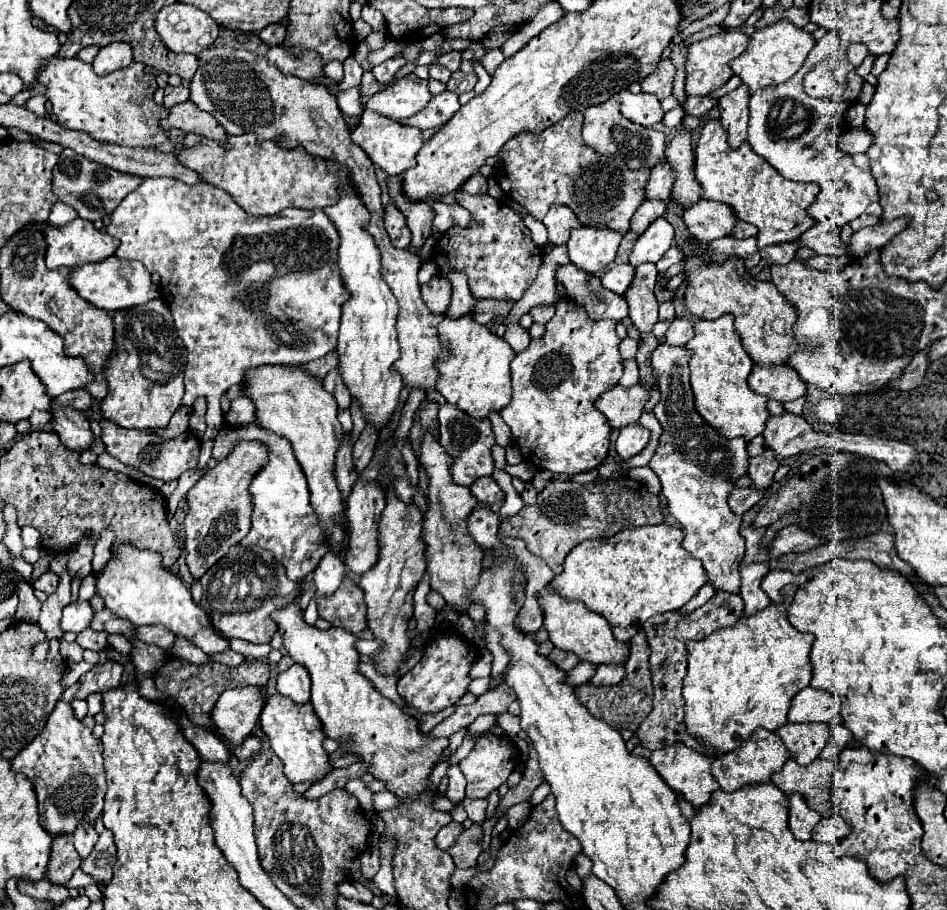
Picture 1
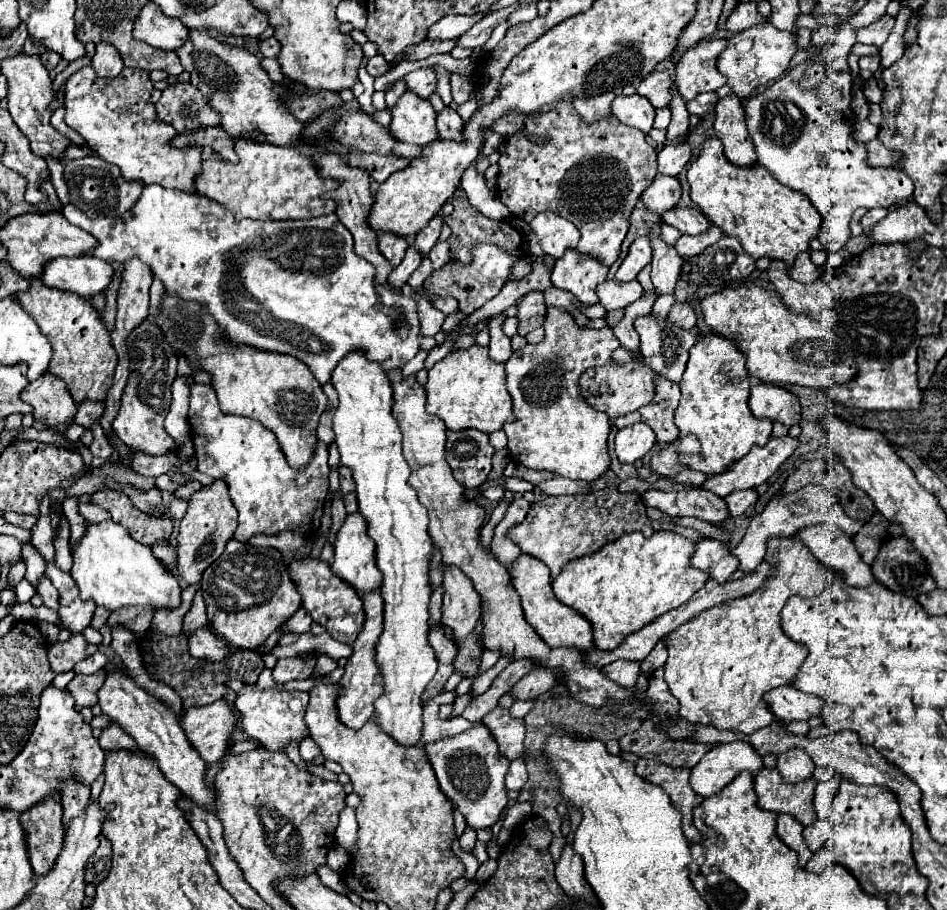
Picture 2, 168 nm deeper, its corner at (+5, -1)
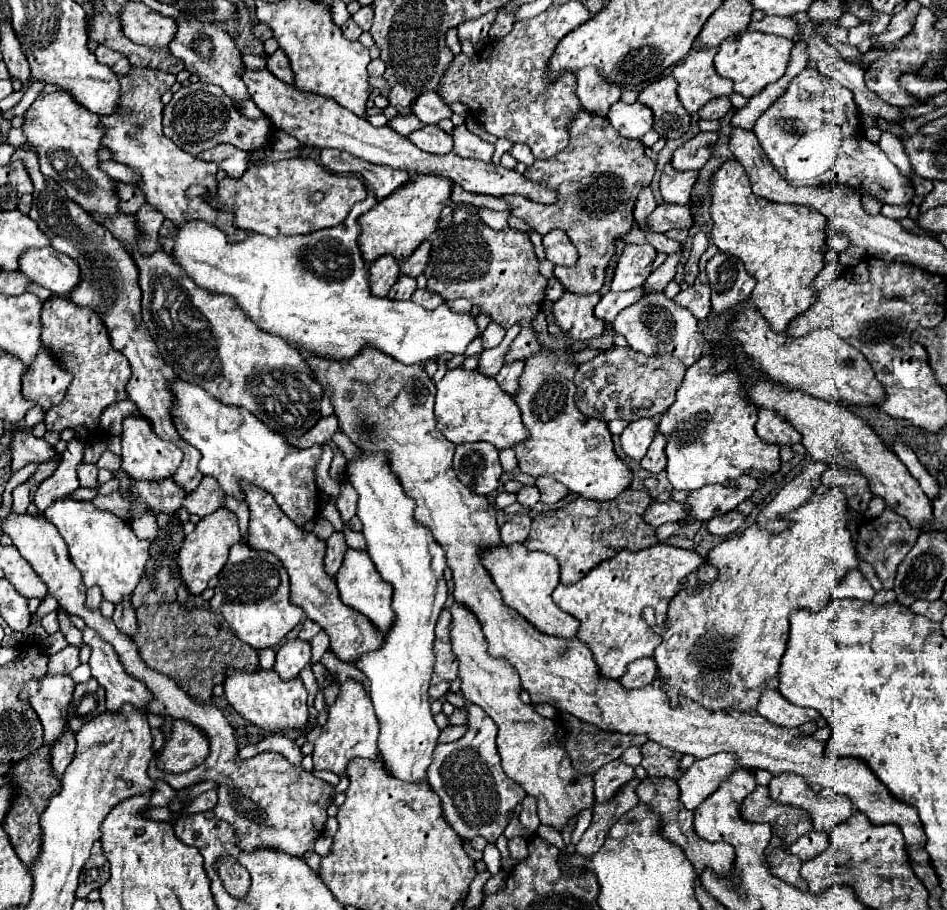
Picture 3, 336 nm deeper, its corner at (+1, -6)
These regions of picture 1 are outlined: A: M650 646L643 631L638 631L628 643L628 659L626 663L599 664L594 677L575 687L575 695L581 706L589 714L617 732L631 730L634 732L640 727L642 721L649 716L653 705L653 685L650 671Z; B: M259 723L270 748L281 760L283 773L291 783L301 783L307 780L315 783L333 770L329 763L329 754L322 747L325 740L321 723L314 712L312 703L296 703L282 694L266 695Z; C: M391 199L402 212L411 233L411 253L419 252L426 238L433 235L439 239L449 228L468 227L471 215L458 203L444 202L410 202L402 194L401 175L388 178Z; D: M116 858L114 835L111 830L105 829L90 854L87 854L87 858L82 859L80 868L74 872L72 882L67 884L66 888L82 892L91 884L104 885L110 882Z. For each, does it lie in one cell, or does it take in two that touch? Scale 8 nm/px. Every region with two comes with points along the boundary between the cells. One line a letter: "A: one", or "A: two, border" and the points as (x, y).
A: two, border (625, 663), (625, 676), (616, 684), (609, 686), (594, 685), (589, 680)
B: one
C: two, border (430, 202), (429, 206), (433, 212), (430, 223), (433, 234)
D: two, border (79, 868), (89, 873), (101, 883)

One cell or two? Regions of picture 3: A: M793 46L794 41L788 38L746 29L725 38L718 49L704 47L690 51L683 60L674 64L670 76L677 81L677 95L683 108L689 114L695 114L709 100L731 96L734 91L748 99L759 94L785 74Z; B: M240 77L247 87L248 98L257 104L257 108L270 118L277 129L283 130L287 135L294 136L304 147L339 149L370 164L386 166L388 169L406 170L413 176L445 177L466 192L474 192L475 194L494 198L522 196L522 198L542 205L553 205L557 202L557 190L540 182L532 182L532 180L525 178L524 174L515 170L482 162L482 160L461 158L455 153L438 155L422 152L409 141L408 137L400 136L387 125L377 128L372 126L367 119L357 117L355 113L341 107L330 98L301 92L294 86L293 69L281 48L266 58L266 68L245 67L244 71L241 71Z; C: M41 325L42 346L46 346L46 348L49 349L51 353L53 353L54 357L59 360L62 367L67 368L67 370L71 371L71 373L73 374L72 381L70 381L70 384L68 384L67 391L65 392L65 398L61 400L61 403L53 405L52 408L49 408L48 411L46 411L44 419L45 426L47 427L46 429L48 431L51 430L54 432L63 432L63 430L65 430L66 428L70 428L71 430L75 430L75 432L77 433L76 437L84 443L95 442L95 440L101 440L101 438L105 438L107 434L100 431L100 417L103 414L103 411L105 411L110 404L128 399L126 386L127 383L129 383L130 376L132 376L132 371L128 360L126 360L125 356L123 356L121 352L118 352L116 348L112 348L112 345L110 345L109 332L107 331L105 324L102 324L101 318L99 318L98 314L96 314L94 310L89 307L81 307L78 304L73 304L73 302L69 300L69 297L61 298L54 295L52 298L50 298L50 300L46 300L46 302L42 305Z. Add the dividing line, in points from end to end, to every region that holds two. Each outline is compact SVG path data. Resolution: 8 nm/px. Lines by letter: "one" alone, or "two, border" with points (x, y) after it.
A: two, border (718, 49), (713, 57), (714, 69), (722, 77), (732, 81), (731, 87), (734, 90)
B: two, border (265, 69), (282, 81), (293, 85)
C: one

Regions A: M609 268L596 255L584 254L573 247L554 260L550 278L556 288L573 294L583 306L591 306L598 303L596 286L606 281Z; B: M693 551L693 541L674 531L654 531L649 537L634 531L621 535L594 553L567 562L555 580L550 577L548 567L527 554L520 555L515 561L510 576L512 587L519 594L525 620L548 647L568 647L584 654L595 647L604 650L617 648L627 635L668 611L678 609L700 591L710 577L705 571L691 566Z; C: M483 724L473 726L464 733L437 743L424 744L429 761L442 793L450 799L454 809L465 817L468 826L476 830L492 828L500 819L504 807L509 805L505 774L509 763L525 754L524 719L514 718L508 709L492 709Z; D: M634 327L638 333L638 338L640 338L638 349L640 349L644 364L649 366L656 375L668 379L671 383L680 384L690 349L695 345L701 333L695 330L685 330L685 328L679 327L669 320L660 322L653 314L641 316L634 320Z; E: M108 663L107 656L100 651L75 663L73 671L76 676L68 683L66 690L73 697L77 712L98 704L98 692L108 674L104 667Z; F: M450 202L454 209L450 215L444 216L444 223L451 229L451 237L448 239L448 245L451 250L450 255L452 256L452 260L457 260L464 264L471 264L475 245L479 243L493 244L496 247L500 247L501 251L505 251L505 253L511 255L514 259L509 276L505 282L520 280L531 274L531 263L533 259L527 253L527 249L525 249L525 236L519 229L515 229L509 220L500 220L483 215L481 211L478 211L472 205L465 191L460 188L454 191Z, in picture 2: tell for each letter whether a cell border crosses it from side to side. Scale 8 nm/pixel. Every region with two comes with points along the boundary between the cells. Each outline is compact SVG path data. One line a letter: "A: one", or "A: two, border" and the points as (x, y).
A: one
B: two, border (552, 580), (553, 593), (563, 603), (580, 612), (591, 624), (595, 646)
C: two, border (484, 723), (496, 742), (499, 753), (510, 761)
D: one
E: two, border (103, 669), (100, 668), (89, 674), (78, 673), (76, 675)
F: one

